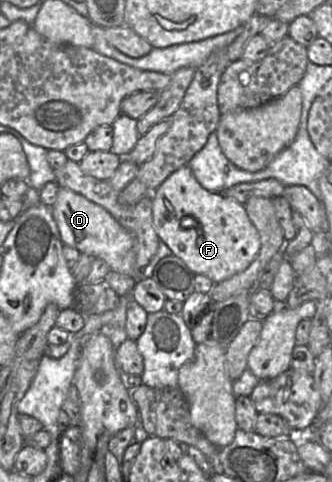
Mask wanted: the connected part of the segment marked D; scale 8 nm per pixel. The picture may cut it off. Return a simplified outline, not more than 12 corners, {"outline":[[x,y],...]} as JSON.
{"outline":[[60,186],[51,211],[64,245],[140,278],[133,235]]}

